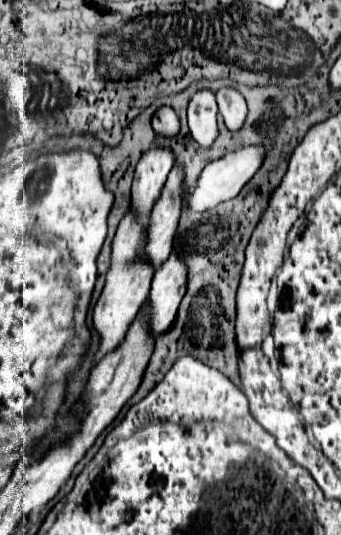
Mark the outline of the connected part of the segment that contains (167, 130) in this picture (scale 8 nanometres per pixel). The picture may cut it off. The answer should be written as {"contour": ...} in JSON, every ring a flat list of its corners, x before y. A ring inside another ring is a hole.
{"contour":[[162,107,156,111,156,115,152,119,152,127,154,127,154,133,164,139,174,139,180,133,178,115,170,107]]}

